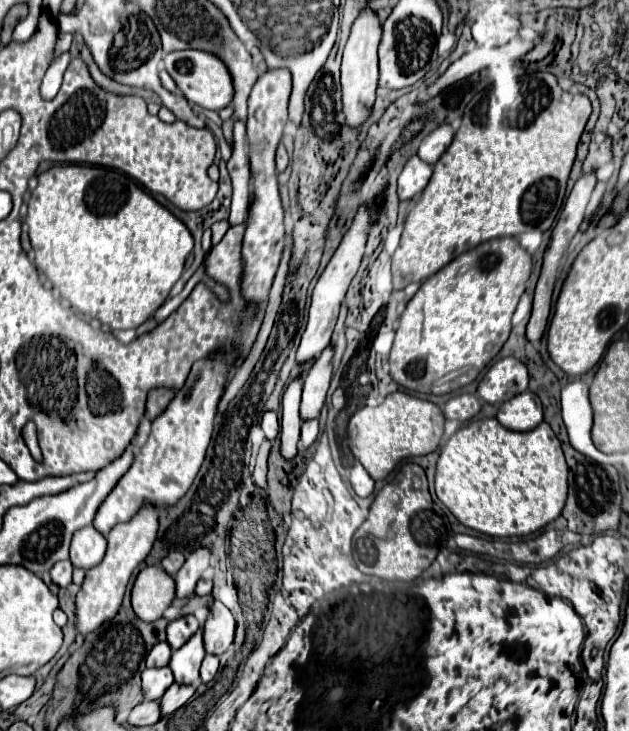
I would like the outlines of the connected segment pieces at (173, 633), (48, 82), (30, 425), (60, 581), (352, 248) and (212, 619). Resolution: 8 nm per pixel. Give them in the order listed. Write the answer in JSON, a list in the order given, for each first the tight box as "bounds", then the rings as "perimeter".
[{"bounds":[166,615,200,651],"perimeter":[[[184,615],[168,625],[166,641],[176,651],[178,647],[182,647],[182,643],[186,643],[186,639],[190,639],[190,635],[194,635],[194,631],[198,631],[198,627],[200,627],[200,623],[196,621],[194,615]]]},{"bounds":[40,53,70,99],"perimeter":[[[64,53],[60,59],[56,59],[56,61],[48,67],[48,71],[46,71],[46,75],[44,75],[44,81],[42,81],[42,87],[40,87],[40,93],[42,93],[44,99],[52,99],[52,97],[58,93],[68,63],[70,63],[70,55]]]},{"bounds":[22,421,42,462],"perimeter":[[[29,421],[24,429],[22,430],[22,437],[27,447],[30,449],[31,455],[37,462],[42,461],[42,454],[40,447],[38,445],[37,431],[35,424],[32,421]]]},{"bounds":[50,561,72,587],"perimeter":[[[58,561],[52,569],[50,569],[50,577],[52,577],[52,581],[54,581],[54,585],[58,585],[58,587],[66,587],[66,585],[70,585],[70,581],[72,581],[72,563],[70,561]]]},{"bounds":[296,205,370,365],"perimeter":[[[362,205],[360,211],[358,211],[358,215],[354,217],[354,223],[352,223],[350,231],[344,235],[340,247],[336,249],[334,257],[330,259],[330,263],[326,265],[322,277],[318,279],[318,283],[316,283],[316,287],[314,287],[312,305],[310,305],[310,315],[308,315],[308,327],[306,327],[306,331],[304,331],[304,335],[302,335],[302,341],[300,341],[300,347],[298,347],[298,353],[296,353],[296,363],[298,363],[298,365],[306,365],[308,361],[318,359],[318,355],[328,347],[330,335],[332,335],[334,325],[336,325],[336,319],[338,319],[340,303],[342,303],[342,299],[344,299],[344,295],[346,295],[346,289],[348,289],[352,277],[356,275],[356,271],[358,271],[358,267],[360,267],[368,229],[370,229],[370,215],[368,215],[368,211],[366,211],[366,205]]]},{"bounds":[202,601,236,655],"perimeter":[[[212,601],[208,619],[202,625],[206,653],[222,655],[234,641],[234,629],[236,629],[236,619],[230,613],[230,609],[224,607],[220,601]]]}]

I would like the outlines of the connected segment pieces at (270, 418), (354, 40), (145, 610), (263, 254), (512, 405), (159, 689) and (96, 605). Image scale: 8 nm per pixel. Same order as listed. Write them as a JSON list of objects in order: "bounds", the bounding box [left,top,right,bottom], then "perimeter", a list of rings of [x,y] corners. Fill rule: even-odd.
[{"bounds":[262,411,278,441],"perimeter":[[[266,411],[264,413],[264,417],[262,417],[262,429],[264,429],[264,435],[266,435],[266,439],[270,439],[270,441],[274,441],[276,439],[276,435],[278,435],[278,417],[276,417],[276,413],[272,413],[272,411]]]},{"bounds":[342,11,380,127],"perimeter":[[[362,11],[352,25],[350,39],[342,57],[342,113],[346,119],[346,127],[362,127],[372,115],[372,107],[376,101],[378,87],[378,43],[380,43],[380,23],[376,13]]]},{"bounds":[132,567,174,621],"perimeter":[[[144,567],[132,587],[132,609],[142,621],[156,621],[174,599],[174,579],[162,567]]]},{"bounds":[242,67,290,303],"perimeter":[[[286,67],[262,73],[248,99],[248,123],[246,123],[248,157],[250,157],[252,177],[254,177],[252,191],[256,199],[246,219],[248,227],[244,235],[244,247],[242,247],[242,257],[244,257],[242,289],[244,289],[246,299],[252,299],[256,303],[266,299],[272,279],[276,275],[278,263],[282,259],[282,249],[284,249],[284,211],[282,211],[280,195],[278,195],[274,153],[280,143],[284,125],[288,121],[288,111],[286,111],[288,99],[290,99],[290,71],[286,71]]]},{"bounds":[496,391,542,431],"perimeter":[[[524,391],[504,401],[496,419],[510,431],[530,431],[542,423],[542,403],[536,393]]]},{"bounds":[142,667,174,701],"perimeter":[[[170,667],[144,669],[144,673],[142,673],[142,693],[144,693],[144,699],[146,701],[160,699],[172,683],[174,683],[174,677],[172,677]]]},{"bounds":[76,507,158,635],"perimeter":[[[144,507],[142,511],[138,511],[138,515],[128,521],[122,523],[120,527],[114,527],[108,533],[108,551],[106,557],[102,559],[100,565],[92,567],[86,571],[84,583],[76,595],[76,631],[78,635],[88,635],[90,631],[96,631],[102,623],[106,623],[106,619],[114,619],[120,605],[122,605],[122,595],[126,591],[126,585],[130,581],[132,571],[144,561],[144,557],[150,553],[152,543],[156,539],[156,531],[158,531],[158,513],[154,507]]]}]

